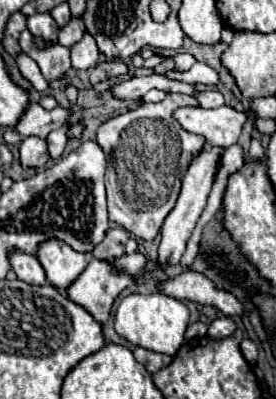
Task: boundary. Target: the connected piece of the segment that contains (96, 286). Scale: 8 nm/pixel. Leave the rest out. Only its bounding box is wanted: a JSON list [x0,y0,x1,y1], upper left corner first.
[67,259,133,323]

